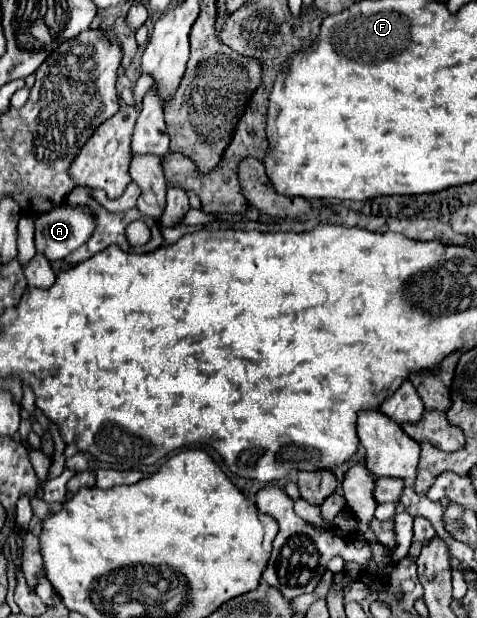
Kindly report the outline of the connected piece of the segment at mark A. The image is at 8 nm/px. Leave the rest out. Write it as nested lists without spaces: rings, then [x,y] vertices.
[[[58,206],[40,216],[34,216],[34,244],[36,252],[44,254],[50,262],[66,258],[80,248],[94,230],[92,212],[82,208]]]

